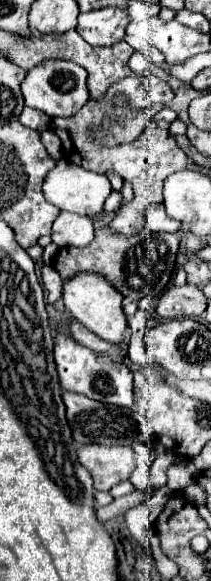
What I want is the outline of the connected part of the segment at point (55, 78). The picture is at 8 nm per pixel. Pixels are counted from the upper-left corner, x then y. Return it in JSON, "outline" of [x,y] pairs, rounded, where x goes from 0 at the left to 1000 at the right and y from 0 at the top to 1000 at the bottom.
{"outline":[[[237,102],[133,122],[123,136],[104,139],[104,164],[133,184],[209,191],[227,201],[341,201],[417,174],[408,133],[417,126],[379,112],[341,105]]]}

